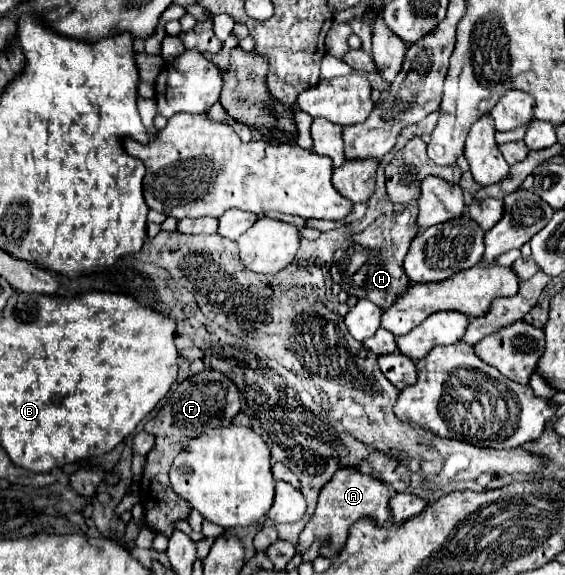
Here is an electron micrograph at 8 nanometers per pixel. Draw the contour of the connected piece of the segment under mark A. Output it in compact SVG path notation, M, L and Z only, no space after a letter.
M341 468L335 472L335 476L323 486L323 492L319 494L317 510L313 518L307 522L299 536L299 550L305 552L313 542L325 542L325 546L319 548L319 556L331 558L341 552L347 540L347 530L351 524L355 524L359 518L371 518L377 526L385 526L391 520L389 512L389 500L395 496L393 488L387 488L385 484L379 484L379 480L371 480L371 476L363 476L361 472L355 472L355 468Z

